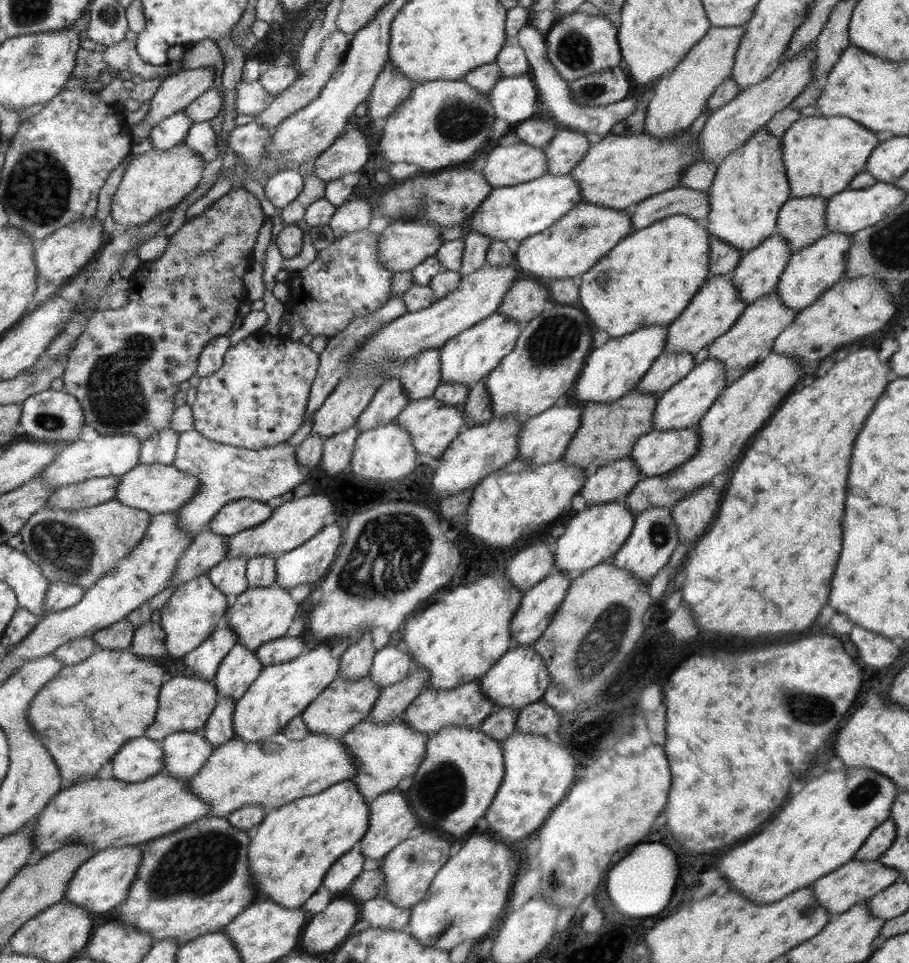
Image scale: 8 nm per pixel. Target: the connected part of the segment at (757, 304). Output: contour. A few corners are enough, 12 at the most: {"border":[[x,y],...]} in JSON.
{"border":[[776,292],[746,305],[708,356],[727,385],[770,353],[798,310]]}

